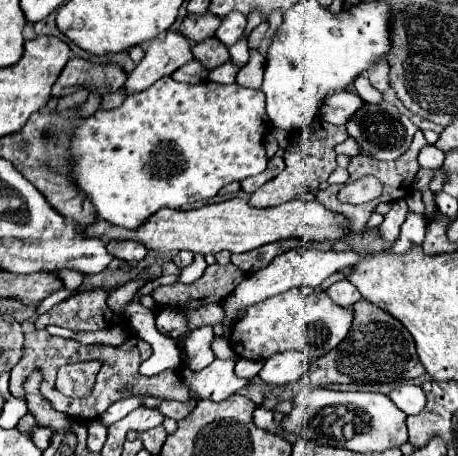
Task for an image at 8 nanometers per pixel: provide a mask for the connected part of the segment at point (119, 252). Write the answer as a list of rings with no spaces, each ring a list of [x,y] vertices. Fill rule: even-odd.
[[[113,240],[113,242],[107,244],[107,250],[115,258],[121,258],[125,262],[143,260],[145,254],[147,254],[147,248],[141,242],[133,242],[133,240]]]

